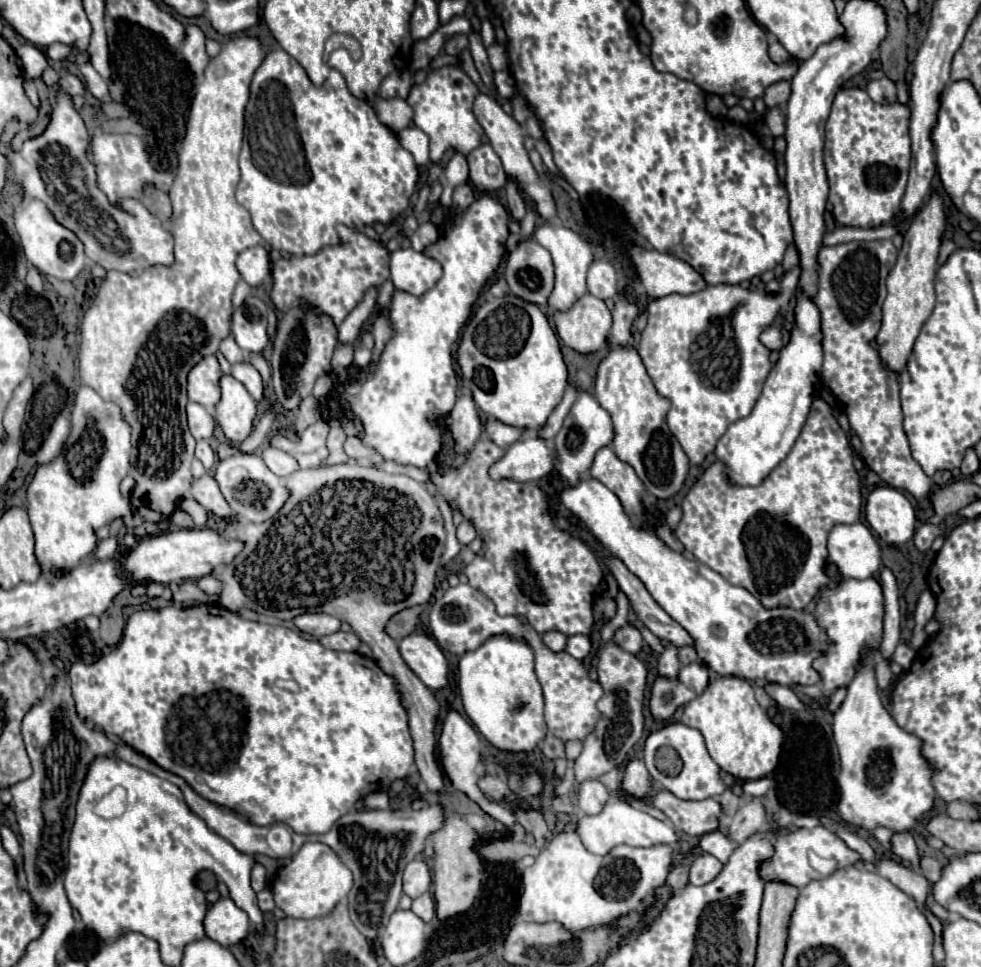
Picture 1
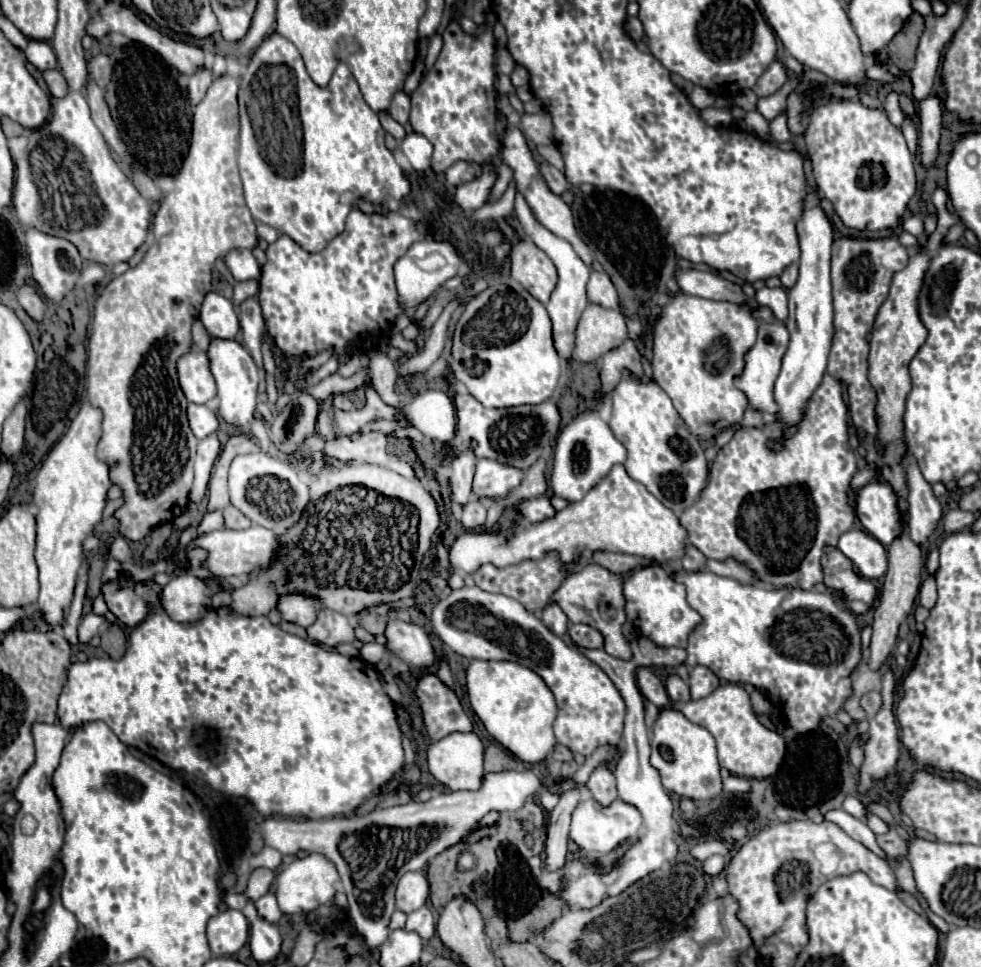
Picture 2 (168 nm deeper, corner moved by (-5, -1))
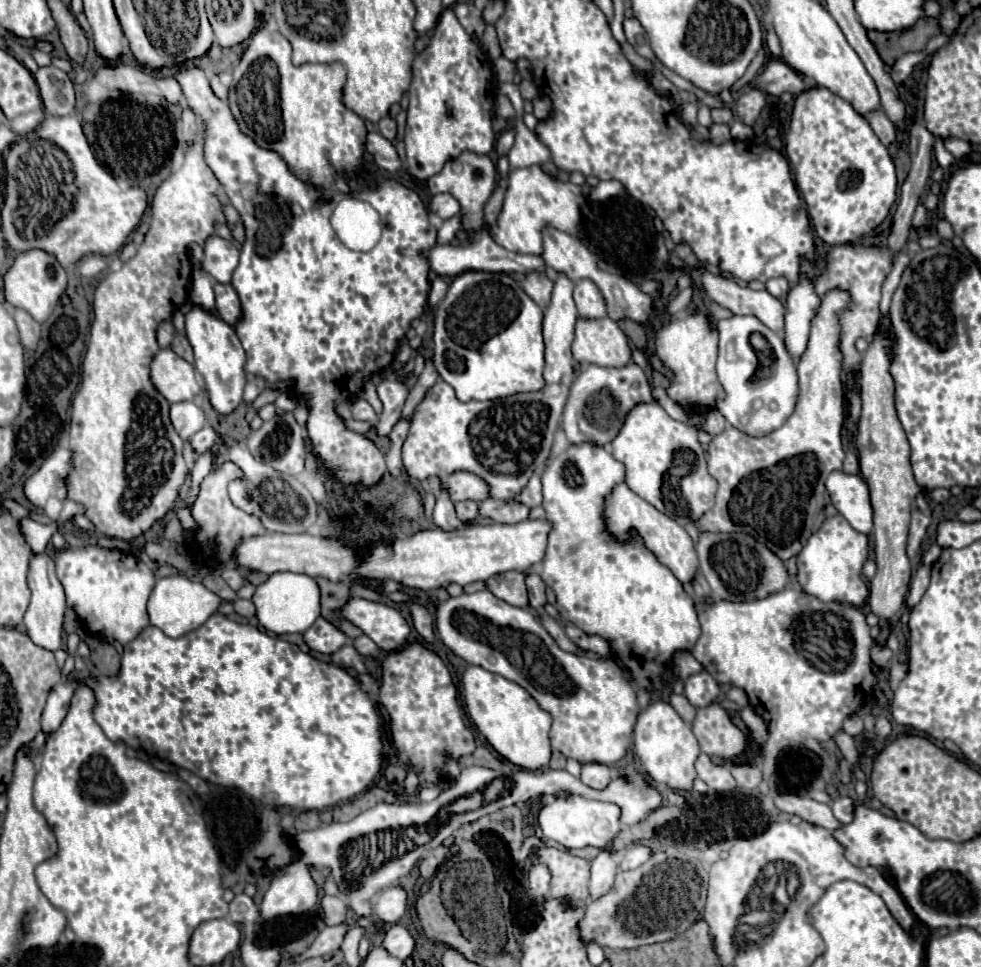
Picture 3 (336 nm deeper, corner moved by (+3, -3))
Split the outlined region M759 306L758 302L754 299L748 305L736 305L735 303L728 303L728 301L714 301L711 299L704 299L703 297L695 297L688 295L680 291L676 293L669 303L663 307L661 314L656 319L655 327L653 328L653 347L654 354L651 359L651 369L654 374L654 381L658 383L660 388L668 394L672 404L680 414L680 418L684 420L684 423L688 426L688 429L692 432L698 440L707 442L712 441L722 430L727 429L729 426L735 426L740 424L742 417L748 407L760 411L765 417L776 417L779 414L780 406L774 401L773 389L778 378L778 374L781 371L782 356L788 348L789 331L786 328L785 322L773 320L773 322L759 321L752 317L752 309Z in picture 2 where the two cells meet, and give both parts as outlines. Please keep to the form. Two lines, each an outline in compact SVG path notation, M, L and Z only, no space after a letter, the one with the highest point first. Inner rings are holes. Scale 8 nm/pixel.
M680 291L663 307L653 328L654 354L651 369L654 381L668 394L680 418L698 440L712 441L722 430L740 424L749 407L744 392L735 384L736 376L744 367L744 354L756 342L759 320L752 317L752 309L759 306L754 299L748 305L736 305L728 301L714 301L695 297Z
M759 321L756 342L744 354L743 371L735 378L735 384L746 395L749 407L760 411L765 417L776 417L780 411L780 406L774 401L773 389L781 371L782 356L788 348L788 342L789 331L785 322Z

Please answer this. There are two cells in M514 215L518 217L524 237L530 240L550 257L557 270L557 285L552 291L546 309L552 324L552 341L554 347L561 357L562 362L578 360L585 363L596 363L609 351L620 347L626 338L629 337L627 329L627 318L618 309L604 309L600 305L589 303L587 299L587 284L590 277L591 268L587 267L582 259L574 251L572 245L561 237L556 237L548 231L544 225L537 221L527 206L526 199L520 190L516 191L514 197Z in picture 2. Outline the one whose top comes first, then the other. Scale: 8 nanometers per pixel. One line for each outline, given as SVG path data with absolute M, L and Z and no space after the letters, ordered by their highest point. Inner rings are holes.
M520 190L516 191L514 197L514 215L518 217L522 229L524 229L524 237L530 240L544 251L548 257L550 257L552 263L554 263L557 270L557 285L552 291L549 303L547 303L546 309L550 316L552 324L552 341L554 347L561 357L562 362L567 363L573 360L573 348L575 348L575 331L582 312L589 305L587 299L587 284L590 277L591 268L587 267L582 259L574 251L572 245L568 241L561 237L556 237L551 231L548 231L544 225L537 221L537 218L531 212L530 206L527 206L526 199Z
M589 303L575 331L573 360L596 363L609 351L620 347L629 337L627 318L618 309L604 309Z

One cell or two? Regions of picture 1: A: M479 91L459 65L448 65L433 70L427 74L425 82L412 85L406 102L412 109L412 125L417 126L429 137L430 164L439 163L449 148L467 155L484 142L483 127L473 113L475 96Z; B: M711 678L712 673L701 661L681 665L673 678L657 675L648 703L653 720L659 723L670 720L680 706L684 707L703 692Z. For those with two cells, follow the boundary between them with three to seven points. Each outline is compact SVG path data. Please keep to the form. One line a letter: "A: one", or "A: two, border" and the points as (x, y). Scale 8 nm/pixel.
A: one
B: one

